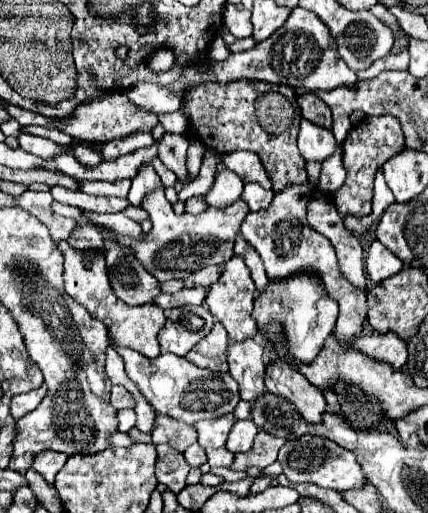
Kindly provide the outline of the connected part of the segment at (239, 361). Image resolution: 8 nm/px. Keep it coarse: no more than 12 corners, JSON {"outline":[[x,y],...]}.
{"outline":[[228,345],[230,375],[244,401],[264,393],[264,347]]}

